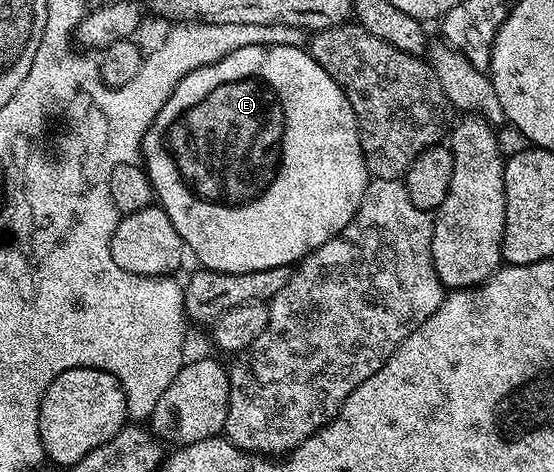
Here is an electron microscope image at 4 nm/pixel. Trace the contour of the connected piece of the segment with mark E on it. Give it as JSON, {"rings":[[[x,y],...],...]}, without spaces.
{"rings":[[[250,45],[249,47],[241,47],[241,51],[233,51],[229,55],[225,55],[225,59],[221,59],[217,63],[213,63],[209,67],[194,69],[192,73],[185,75],[185,79],[181,79],[181,83],[177,83],[177,87],[169,95],[165,107],[161,107],[157,119],[153,119],[149,131],[143,137],[143,144],[141,146],[141,165],[147,174],[149,183],[155,188],[155,196],[159,208],[165,211],[165,215],[169,215],[169,219],[173,219],[173,227],[177,227],[177,235],[181,235],[184,246],[186,246],[190,252],[191,249],[195,252],[195,257],[199,260],[198,264],[202,266],[202,268],[221,271],[222,273],[265,271],[269,267],[291,267],[302,261],[303,258],[308,257],[317,247],[329,243],[329,239],[333,239],[337,236],[338,233],[351,222],[353,215],[359,210],[359,205],[363,201],[363,196],[367,190],[367,182],[369,180],[367,164],[363,158],[361,143],[359,142],[359,124],[355,118],[353,107],[345,95],[345,91],[341,91],[341,87],[333,80],[333,78],[331,78],[329,71],[325,71],[325,67],[321,67],[321,63],[314,61],[306,48],[298,45]]]}

